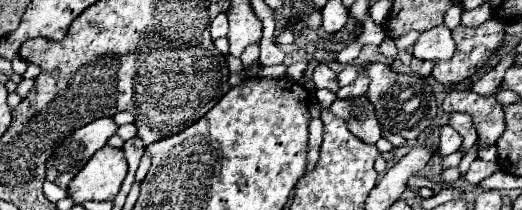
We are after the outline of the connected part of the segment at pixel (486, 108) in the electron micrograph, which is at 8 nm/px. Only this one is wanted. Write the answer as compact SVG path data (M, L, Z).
M452 90L444 98L444 110L468 112L478 130L480 146L494 144L504 132L504 110L496 102L496 96L484 98L472 90Z

